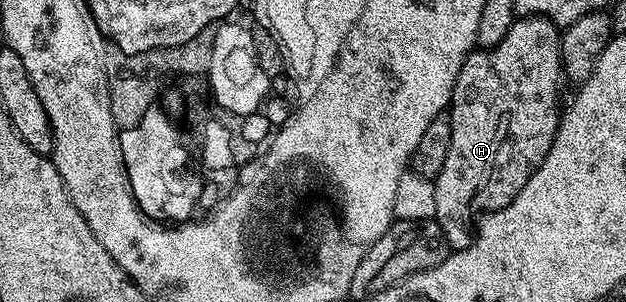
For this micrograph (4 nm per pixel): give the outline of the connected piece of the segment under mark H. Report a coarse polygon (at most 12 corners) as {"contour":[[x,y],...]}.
{"contour":[[562,32],[467,56],[433,180],[451,249],[511,204],[560,123]]}

